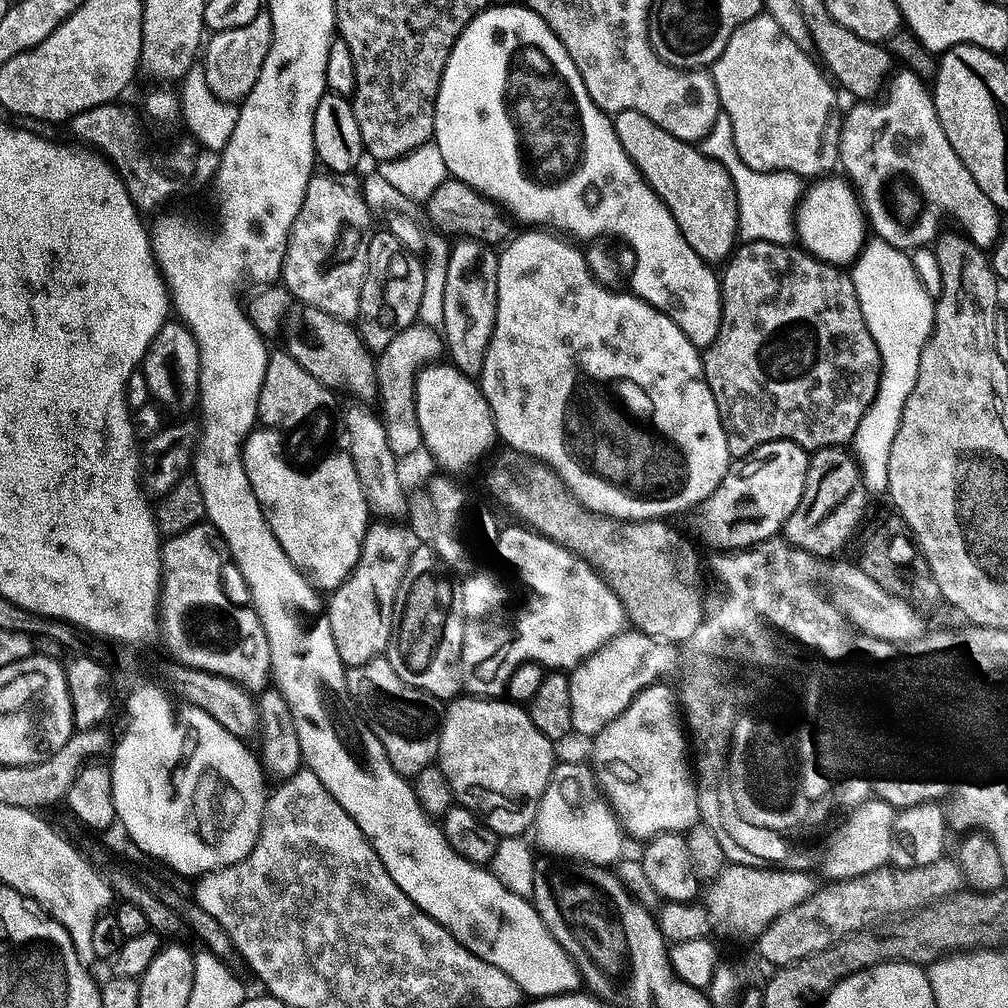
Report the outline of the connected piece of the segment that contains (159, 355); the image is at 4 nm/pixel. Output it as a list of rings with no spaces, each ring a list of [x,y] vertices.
[[[169,322],[162,326],[142,365],[151,399],[161,409],[170,408],[174,412],[188,412],[199,405],[201,370],[200,347],[192,331],[182,322]]]

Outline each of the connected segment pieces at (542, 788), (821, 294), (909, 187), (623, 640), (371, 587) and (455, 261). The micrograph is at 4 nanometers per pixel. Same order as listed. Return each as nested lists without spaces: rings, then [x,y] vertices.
[[[457,698],[447,705],[444,713],[444,726],[440,730],[440,754],[438,757],[439,767],[443,768],[446,778],[450,778],[450,786],[454,790],[457,801],[463,807],[469,808],[475,812],[485,824],[489,824],[501,838],[516,838],[524,831],[531,829],[536,823],[536,815],[540,809],[542,798],[548,789],[548,781],[551,780],[553,772],[558,767],[558,759],[556,760],[556,752],[553,741],[548,740],[538,730],[538,726],[534,726],[531,715],[521,705],[511,702],[503,702],[498,698]]]
[[[770,242],[741,243],[732,253],[724,270],[725,272],[722,272],[724,289],[722,326],[718,330],[718,338],[706,349],[702,359],[704,377],[714,394],[714,402],[718,402],[718,410],[724,423],[728,449],[733,461],[745,460],[747,456],[754,454],[754,450],[779,440],[789,440],[805,450],[842,448],[851,445],[858,434],[858,426],[862,422],[862,418],[866,418],[870,406],[876,400],[882,370],[882,358],[878,354],[878,346],[866,326],[866,318],[862,314],[862,302],[858,302],[858,290],[854,286],[851,275],[843,267],[827,264],[825,260],[818,260],[799,247],[771,244]]]
[[[900,70],[891,77],[883,99],[879,102],[857,103],[842,120],[839,167],[842,172],[844,168],[843,175],[856,189],[871,231],[890,246],[915,250],[935,245],[945,227],[944,219],[949,216],[952,220],[960,220],[959,227],[979,248],[991,249],[998,240],[998,209],[992,205],[990,198],[978,194],[978,182],[974,182],[974,174],[966,170],[962,158],[958,158],[954,146],[950,146],[946,134],[942,132],[942,122],[932,114],[928,114],[924,124],[920,121],[916,104],[923,102],[927,92],[929,95],[930,88],[925,81],[918,79],[912,72]]]
[[[626,630],[615,637],[602,651],[594,653],[584,664],[571,669],[570,672],[570,700],[572,702],[572,713],[574,722],[572,723],[573,733],[578,737],[589,736],[595,738],[599,736],[606,726],[610,726],[630,706],[636,701],[642,693],[653,684],[661,683],[671,672],[679,671],[681,665],[681,651],[679,647],[672,642],[663,641],[658,637],[646,635],[639,630]]]
[[[376,522],[369,527],[358,566],[346,583],[331,595],[326,608],[339,656],[349,669],[377,660],[388,650],[394,638],[394,606],[397,607],[408,576],[406,572],[412,564],[411,541],[406,539],[403,527],[396,527],[400,526],[388,522]]]
[[[471,238],[457,239],[450,249],[442,336],[446,341],[447,355],[452,355],[451,363],[465,376],[476,378],[484,368],[496,325],[500,257],[489,245]]]

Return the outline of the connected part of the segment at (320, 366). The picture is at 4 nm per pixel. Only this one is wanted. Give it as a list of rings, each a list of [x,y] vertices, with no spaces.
[[[300,306],[289,313],[282,336],[284,340],[288,339],[286,351],[328,389],[345,388],[350,395],[357,396],[360,402],[377,399],[377,361],[364,345],[359,331],[349,321],[334,318],[317,308]]]

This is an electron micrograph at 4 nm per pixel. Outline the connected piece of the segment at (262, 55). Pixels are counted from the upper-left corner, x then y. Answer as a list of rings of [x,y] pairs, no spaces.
[[[262,14],[254,18],[250,26],[217,32],[207,41],[206,51],[202,56],[202,67],[206,74],[206,82],[216,97],[225,100],[227,104],[235,105],[248,99],[254,86],[258,86],[258,78],[262,74],[262,66],[266,66],[273,38],[272,19]]]

